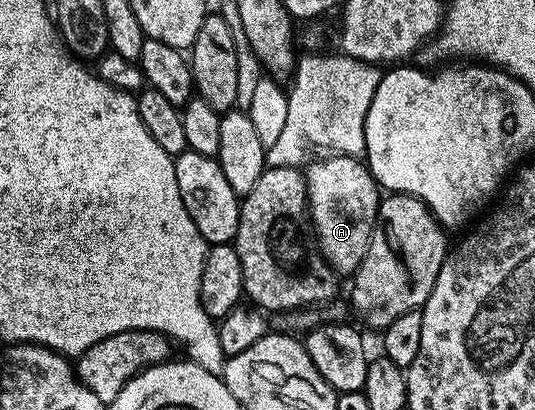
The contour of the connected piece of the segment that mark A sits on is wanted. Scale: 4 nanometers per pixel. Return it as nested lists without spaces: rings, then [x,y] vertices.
[[[334,153],[329,158],[321,158],[313,162],[309,167],[304,167],[305,195],[309,201],[307,207],[309,221],[312,225],[317,246],[321,254],[328,260],[330,266],[338,275],[352,275],[363,260],[363,256],[369,252],[369,241],[377,227],[377,208],[379,205],[379,187],[371,176],[368,165],[360,157],[348,154]]]

